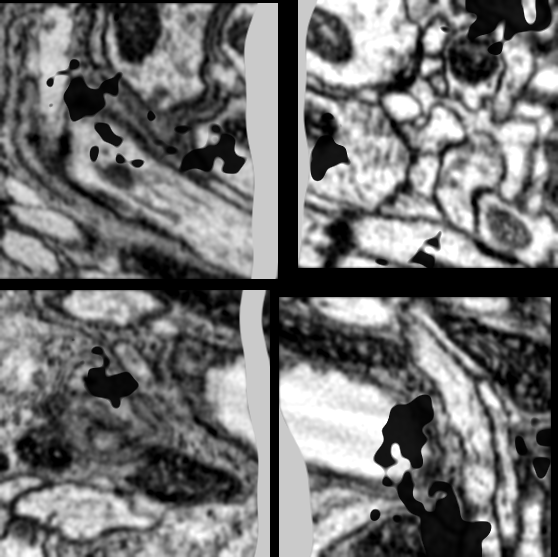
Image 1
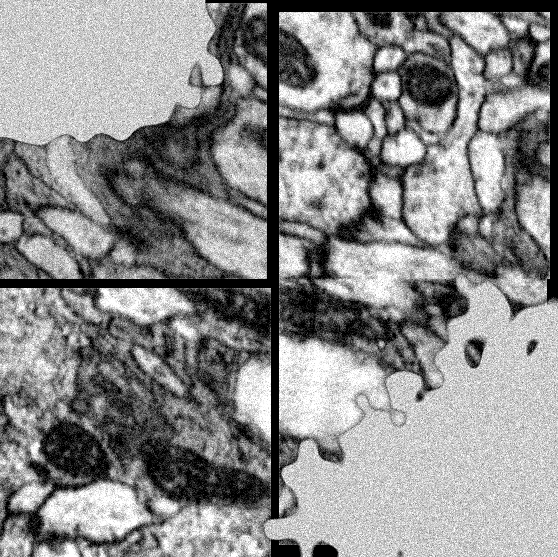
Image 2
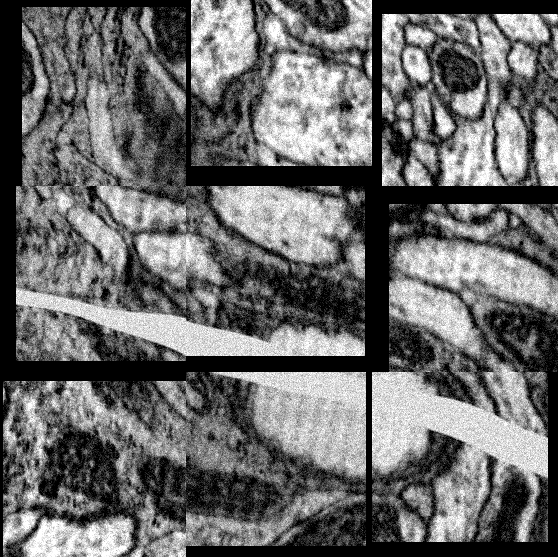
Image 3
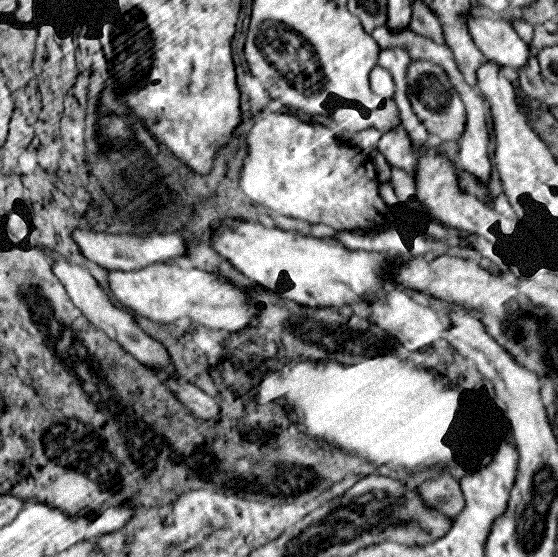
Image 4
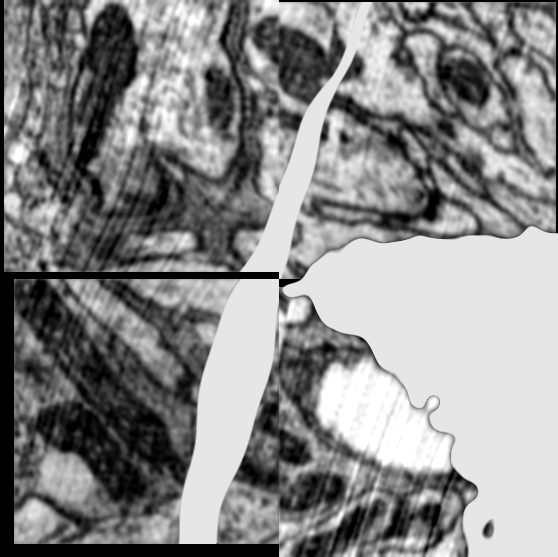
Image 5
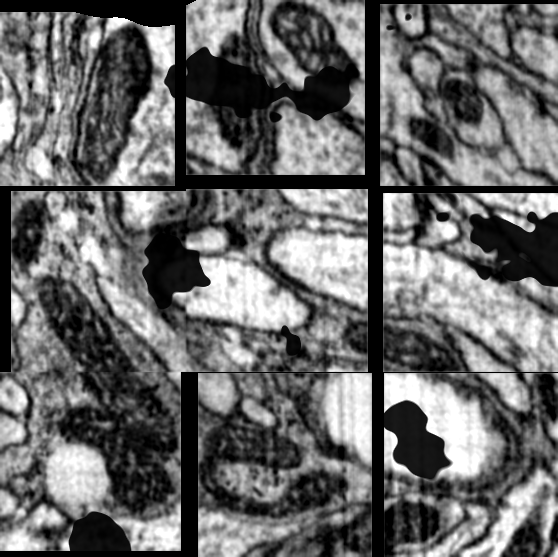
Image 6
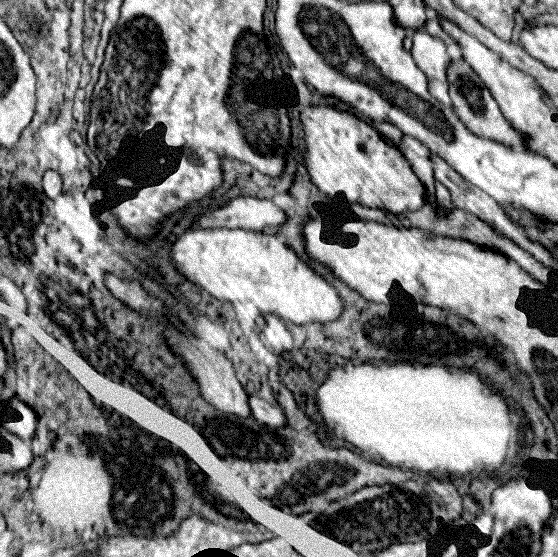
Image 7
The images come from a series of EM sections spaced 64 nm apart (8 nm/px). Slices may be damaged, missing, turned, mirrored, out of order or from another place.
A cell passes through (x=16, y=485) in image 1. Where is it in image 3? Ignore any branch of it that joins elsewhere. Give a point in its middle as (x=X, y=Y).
(x=16, y=527)

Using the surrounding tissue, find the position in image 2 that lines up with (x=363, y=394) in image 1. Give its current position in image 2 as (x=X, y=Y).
(x=338, y=363)

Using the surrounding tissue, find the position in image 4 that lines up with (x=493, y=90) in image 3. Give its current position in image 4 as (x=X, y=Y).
(x=463, y=103)

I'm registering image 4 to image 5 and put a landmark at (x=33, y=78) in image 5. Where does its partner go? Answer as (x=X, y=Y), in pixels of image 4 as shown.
(x=48, y=85)

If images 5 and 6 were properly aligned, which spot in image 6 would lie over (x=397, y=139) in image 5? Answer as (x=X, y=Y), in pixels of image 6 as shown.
(x=390, y=152)

